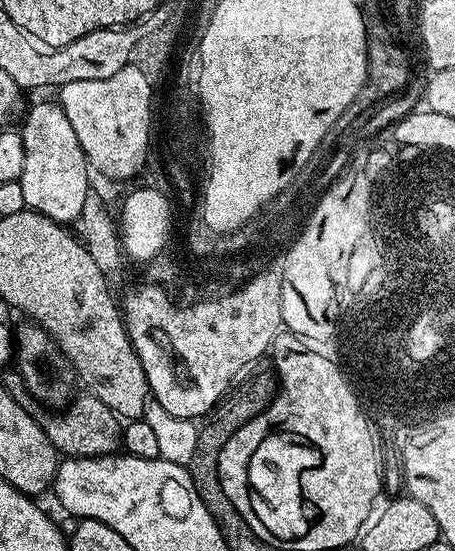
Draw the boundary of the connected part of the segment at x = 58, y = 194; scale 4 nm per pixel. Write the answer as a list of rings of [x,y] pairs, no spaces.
[[[38,102],[27,109],[20,126],[22,143],[24,144],[24,168],[21,169],[19,178],[20,196],[23,205],[38,214],[46,215],[53,222],[72,224],[77,221],[81,214],[84,200],[89,194],[88,176],[90,176],[89,162],[84,156],[83,148],[73,131],[72,122],[59,103]]]

